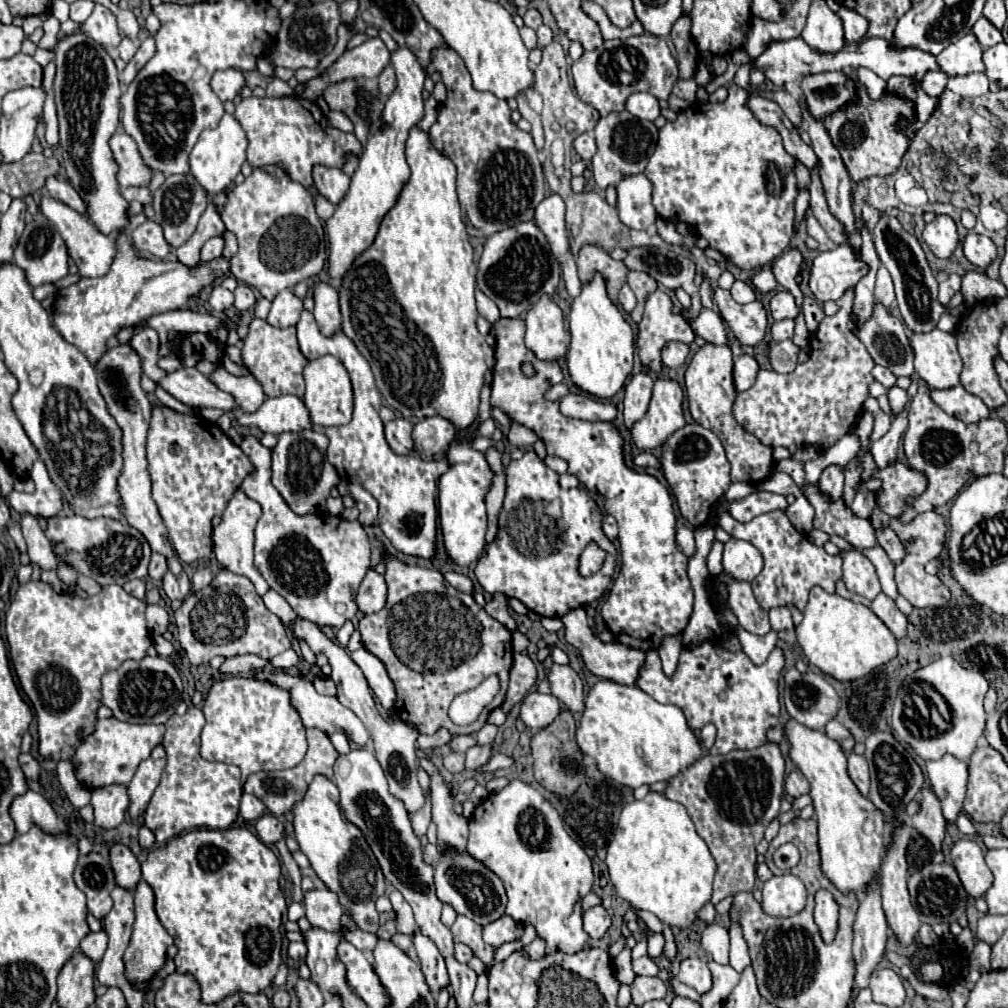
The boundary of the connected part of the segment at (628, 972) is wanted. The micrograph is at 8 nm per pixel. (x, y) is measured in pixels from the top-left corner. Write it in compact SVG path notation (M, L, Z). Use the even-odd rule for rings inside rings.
M623 949L617 957L615 957L615 975L621 983L627 983L631 985L635 981L635 973L631 969L631 951L629 949Z

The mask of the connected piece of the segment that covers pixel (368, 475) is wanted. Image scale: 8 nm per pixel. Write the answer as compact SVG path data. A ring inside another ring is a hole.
M303 311L301 319L297 323L297 337L301 353L313 361L323 355L335 355L347 369L351 383L353 383L353 395L355 395L355 409L353 419L347 425L341 427L327 427L325 435L329 439L327 447L327 459L335 467L336 461L341 461L341 467L345 469L347 479L353 483L361 483L363 489L367 489L379 503L379 517L377 525L385 533L385 537L391 541L391 545L405 553L405 555L417 555L423 559L433 557L435 553L435 540L437 530L437 475L441 467L439 463L445 461L423 461L415 459L411 455L397 455L391 451L391 447L385 441L383 435L383 421L379 419L381 409L381 393L375 385L373 373L365 357L357 351L353 341L343 333L343 329L337 329L331 337L323 335L315 323L315 317L311 311Z

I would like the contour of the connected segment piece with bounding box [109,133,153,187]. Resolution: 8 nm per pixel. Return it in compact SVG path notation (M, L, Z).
M115 133L109 139L109 147L113 151L113 159L119 167L117 171L117 183L121 187L129 185L149 185L151 175L145 165L141 165L141 157L137 157L137 145L133 145L133 139L125 133Z

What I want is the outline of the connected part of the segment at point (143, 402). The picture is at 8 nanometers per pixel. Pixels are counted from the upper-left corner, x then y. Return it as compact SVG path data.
M123 343L115 349L109 349L97 363L97 375L99 375L99 391L103 399L107 401L109 413L115 417L117 425L123 429L123 473L119 477L119 493L121 493L121 507L125 513L125 519L129 525L133 525L137 531L143 533L147 543L151 545L151 551L163 555L167 559L169 571L163 577L163 591L171 601L183 601L191 591L191 581L187 573L183 571L177 553L173 551L169 539L167 539L167 527L159 515L159 509L151 497L151 479L147 471L147 457L145 457L145 443L147 443L147 427L149 427L149 413L151 405L147 401L145 391L139 385L141 379L141 359L133 351L129 343Z

